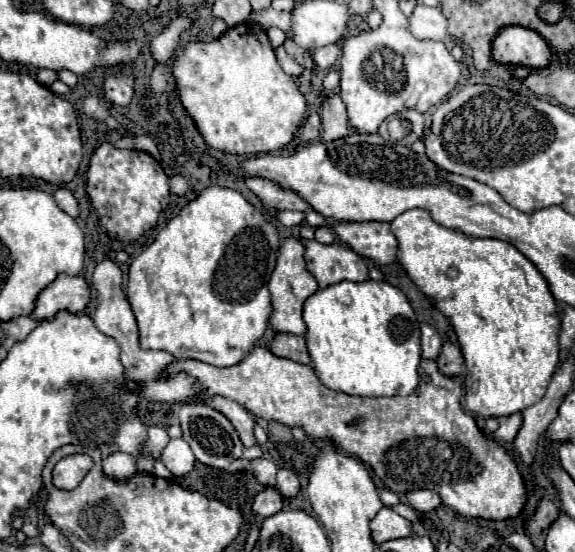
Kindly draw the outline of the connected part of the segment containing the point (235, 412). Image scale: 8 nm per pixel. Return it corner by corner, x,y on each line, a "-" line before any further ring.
214,396
206,404
220,410
232,422
232,426
240,434
240,440
246,448
252,448
258,444
254,438
254,418
250,412
246,412
242,406
238,406
236,402
232,402
228,398
222,398
222,396

